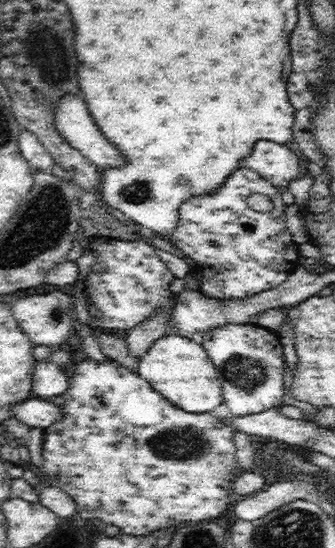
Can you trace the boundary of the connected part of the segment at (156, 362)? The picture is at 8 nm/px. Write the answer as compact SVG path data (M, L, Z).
M176 333L158 339L140 359L139 373L156 391L160 391L170 403L189 413L213 411L224 403L216 367L200 343L180 337Z

